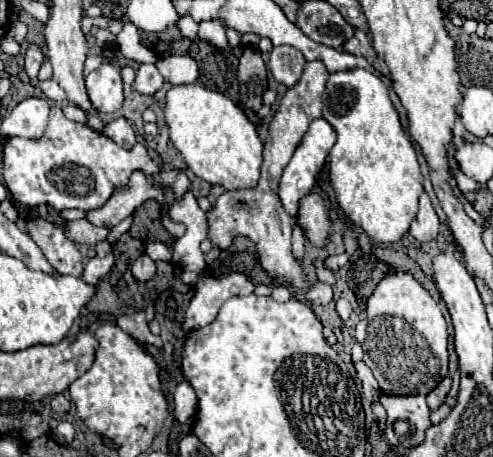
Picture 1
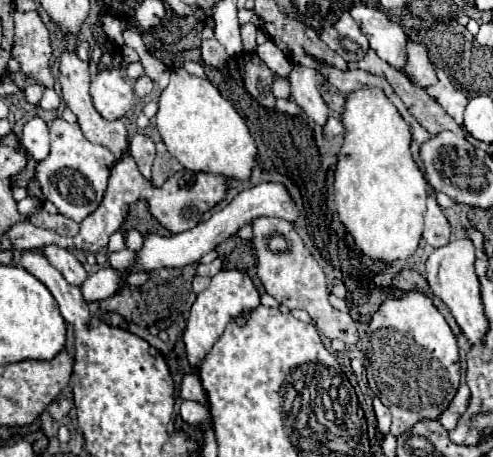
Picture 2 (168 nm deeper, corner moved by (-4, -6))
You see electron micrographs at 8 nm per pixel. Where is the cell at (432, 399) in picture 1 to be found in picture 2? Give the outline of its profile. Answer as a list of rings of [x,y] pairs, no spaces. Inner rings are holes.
[[[463,381],[461,387],[459,387],[459,391],[457,391],[457,395],[455,395],[455,399],[453,399],[453,403],[443,411],[443,415],[441,415],[441,419],[439,419],[439,423],[441,423],[447,431],[451,431],[451,429],[457,427],[459,417],[467,411],[469,399],[471,399],[469,387],[467,387],[467,383]]]

